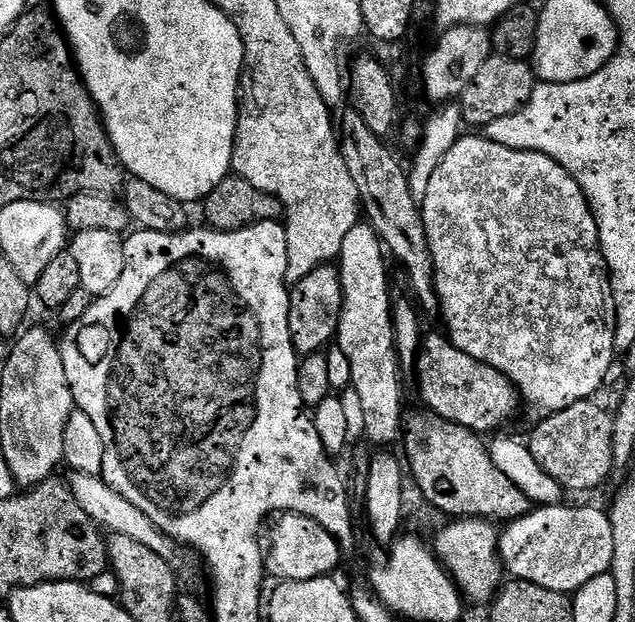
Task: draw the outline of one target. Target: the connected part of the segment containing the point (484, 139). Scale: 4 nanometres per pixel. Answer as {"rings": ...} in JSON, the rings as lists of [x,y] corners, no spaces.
{"rings":[[[466,134],[455,142],[434,177],[429,180],[427,188],[430,189],[426,192],[426,200],[424,196],[420,207],[430,238],[430,252],[434,255],[436,273],[434,284],[436,289],[438,288],[442,308],[446,311],[446,318],[450,322],[449,339],[472,358],[510,377],[515,385],[521,388],[525,399],[527,396],[540,411],[544,412],[542,414],[562,412],[576,402],[597,397],[597,392],[601,390],[602,383],[605,382],[606,375],[614,364],[614,355],[618,352],[619,297],[616,295],[616,284],[606,259],[598,217],[595,216],[590,198],[579,184],[578,177],[544,153],[509,148],[500,141],[490,140],[485,134],[479,136]]]}

